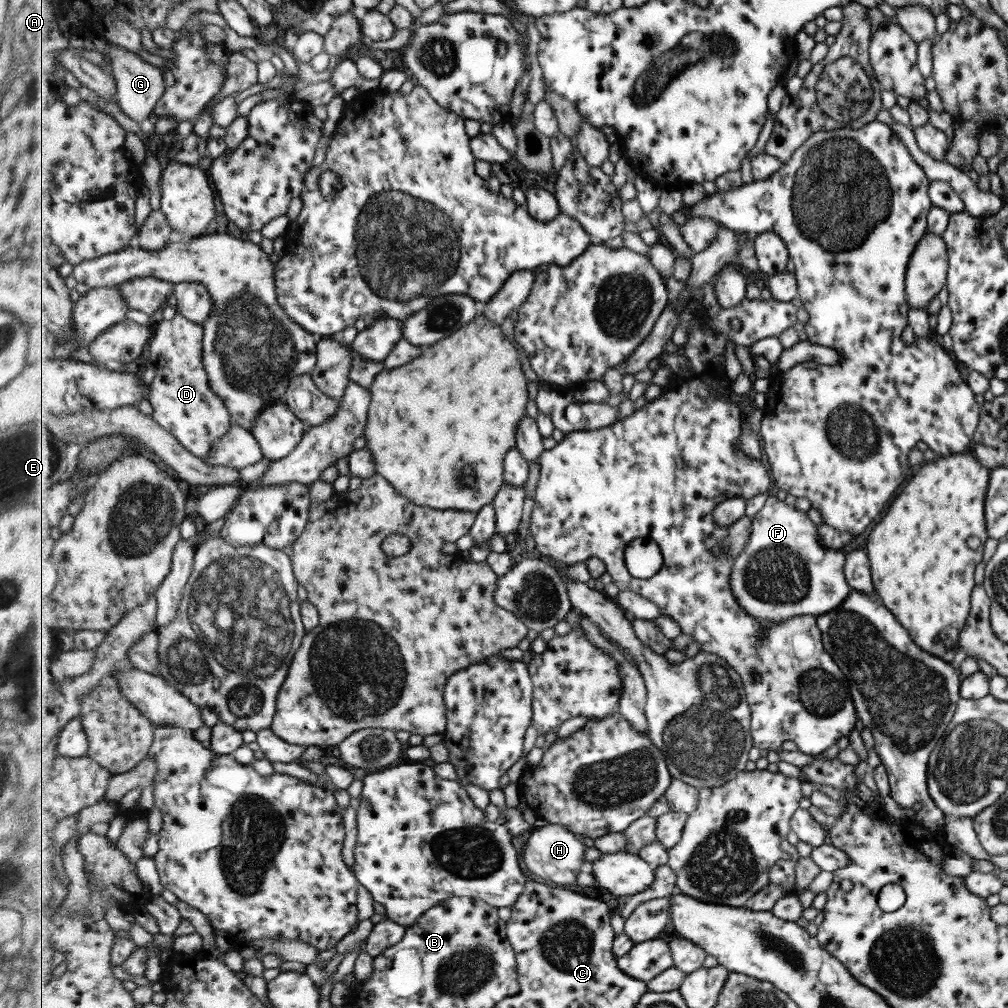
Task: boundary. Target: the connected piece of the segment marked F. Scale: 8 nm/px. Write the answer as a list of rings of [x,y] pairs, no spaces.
[[[772,495],[752,520],[753,534],[749,538],[747,548],[735,561],[731,574],[731,589],[739,604],[760,622],[762,628],[768,628],[770,624],[783,622],[794,616],[818,617],[838,607],[850,595],[851,591],[842,569],[845,566],[845,554],[841,549],[827,550],[817,542],[817,530],[809,522],[805,512],[799,512],[797,508]]]

